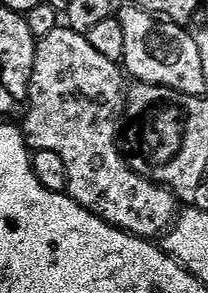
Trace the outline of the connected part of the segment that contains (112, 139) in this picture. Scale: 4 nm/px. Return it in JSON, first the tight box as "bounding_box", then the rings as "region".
{"bounding_box":[20,26,180,238],"region":[[[67,26],[54,28],[52,34],[37,41],[28,99],[25,101],[26,121],[21,121],[20,127],[31,149],[52,150],[52,154],[60,154],[68,169],[66,192],[81,208],[129,236],[158,238],[170,231],[170,225],[179,215],[180,201],[167,188],[133,172],[126,163],[120,147],[120,129],[124,124],[122,76],[124,77],[123,69],[115,61],[104,58],[104,54],[99,54],[85,35],[76,33]]]}

